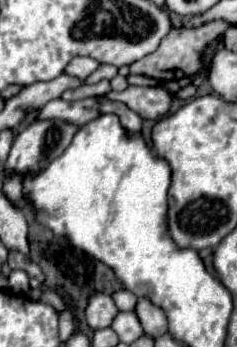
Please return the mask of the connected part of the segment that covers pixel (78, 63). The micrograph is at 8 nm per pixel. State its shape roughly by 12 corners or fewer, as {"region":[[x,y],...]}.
{"region":[[74,57],[66,73],[88,77],[98,69],[92,57]]}

